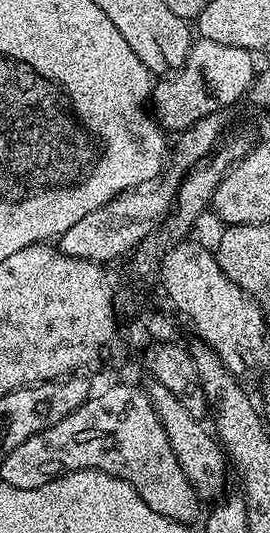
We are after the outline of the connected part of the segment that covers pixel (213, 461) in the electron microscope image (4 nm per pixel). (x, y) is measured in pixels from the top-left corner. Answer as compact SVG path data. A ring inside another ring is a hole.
M155 382L149 383L149 385L146 388L148 397L162 422L162 430L166 430L166 438L170 438L170 446L174 450L174 458L178 458L178 466L182 466L182 474L186 474L192 489L195 490L201 501L219 501L226 492L224 479L228 476L229 461L226 459L226 453L218 443L217 437L209 429L208 433L203 428L205 425L196 420L194 414L185 410L178 403L178 398L174 398L174 394L170 394L170 390L166 390L166 386Z

